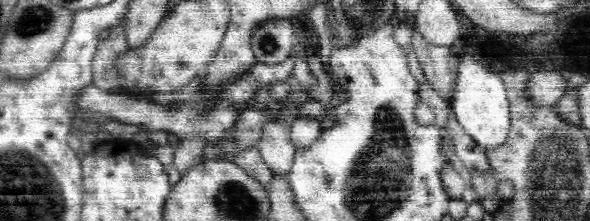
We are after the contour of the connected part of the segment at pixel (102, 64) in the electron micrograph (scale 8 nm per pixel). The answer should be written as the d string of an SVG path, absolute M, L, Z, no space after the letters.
M124 20L110 29L110 35L103 39L97 46L92 60L92 83L95 87L113 92L117 90L117 68L114 68L114 60L117 54L128 50L124 35Z

